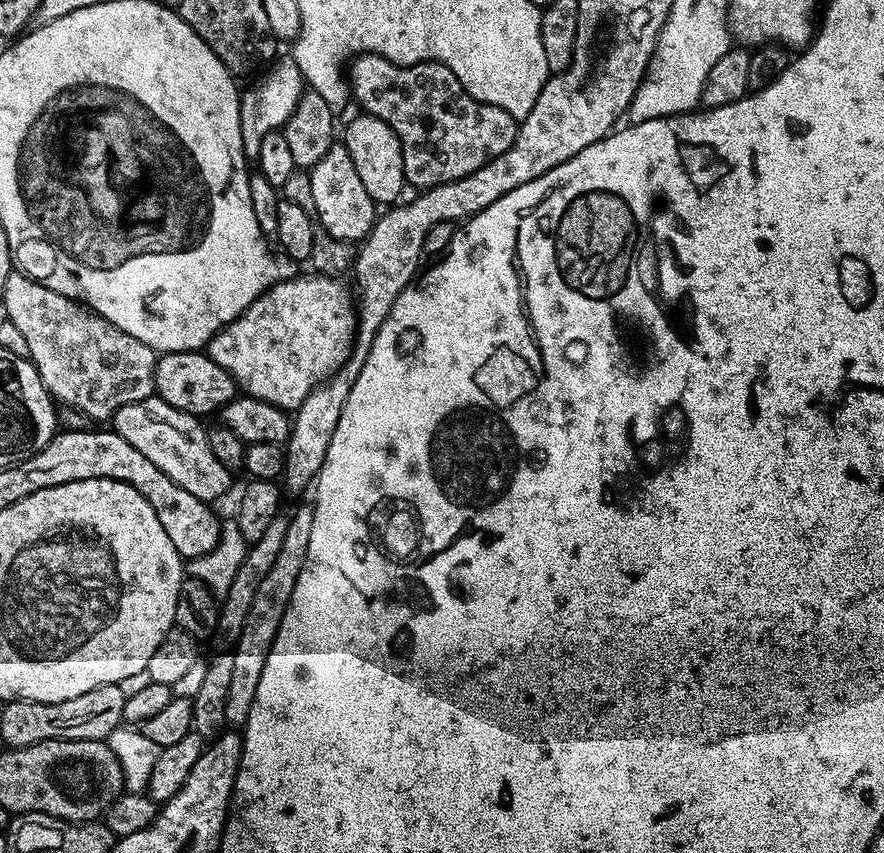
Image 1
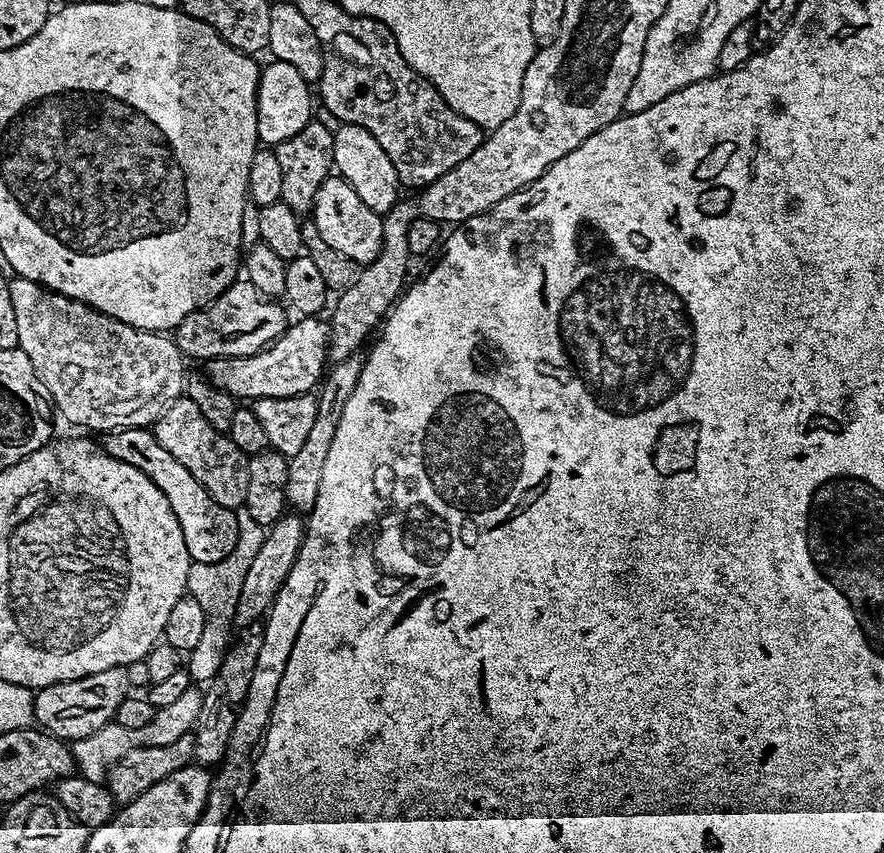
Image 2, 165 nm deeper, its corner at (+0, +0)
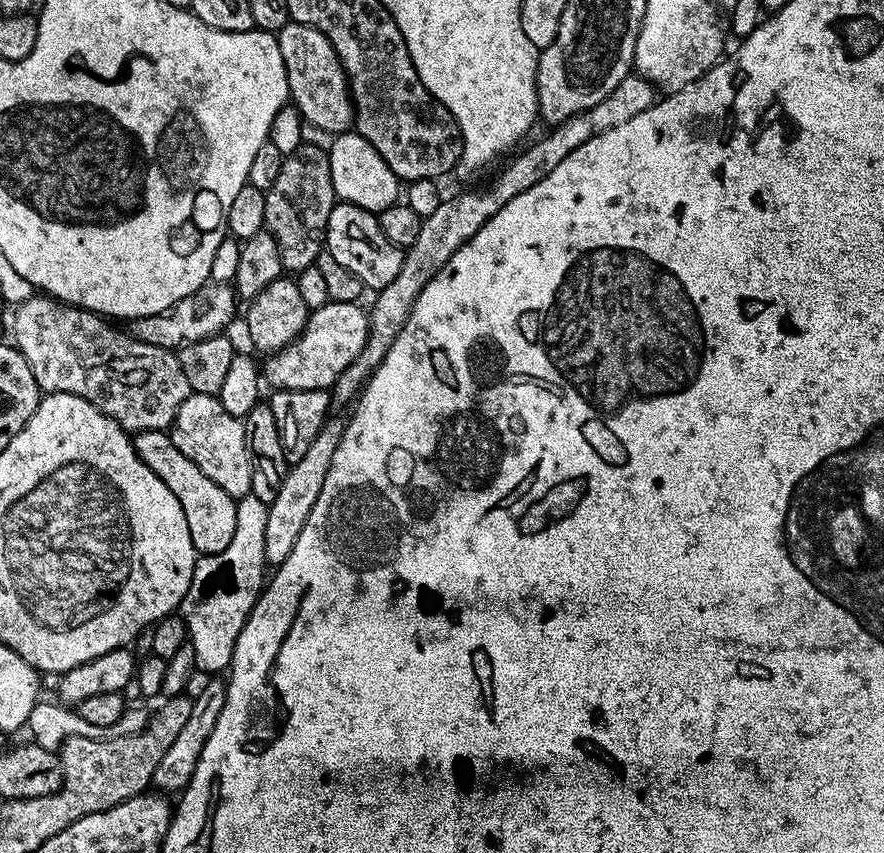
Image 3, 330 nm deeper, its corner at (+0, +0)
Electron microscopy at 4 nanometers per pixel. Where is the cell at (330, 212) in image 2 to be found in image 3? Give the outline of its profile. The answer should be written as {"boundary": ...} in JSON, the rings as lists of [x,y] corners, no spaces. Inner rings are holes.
{"boundary":[[[338,202],[330,210],[330,222],[326,237],[326,250],[341,266],[346,266],[364,283],[365,289],[379,290],[390,286],[391,280],[402,270],[405,249],[394,246],[382,234],[382,226],[377,213],[367,212],[353,204]]]}

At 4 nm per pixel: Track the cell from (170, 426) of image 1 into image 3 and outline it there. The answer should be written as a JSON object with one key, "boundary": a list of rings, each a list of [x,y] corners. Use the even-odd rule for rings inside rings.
{"boundary":[[[192,392],[178,406],[178,414],[172,419],[170,435],[174,446],[206,474],[226,494],[233,498],[247,496],[252,490],[252,456],[248,453],[248,435],[244,429],[244,420],[226,411],[219,396],[207,396]]]}

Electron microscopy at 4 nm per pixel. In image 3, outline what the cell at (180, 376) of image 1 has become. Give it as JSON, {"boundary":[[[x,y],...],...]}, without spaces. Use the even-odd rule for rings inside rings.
{"boundary":[[[329,300],[320,308],[311,309],[306,326],[301,331],[296,340],[290,341],[285,348],[271,353],[268,360],[262,364],[262,376],[272,390],[328,390],[332,383],[358,358],[358,353],[362,351],[362,346],[366,346],[368,337],[368,313],[361,305],[356,302],[338,302]]]}

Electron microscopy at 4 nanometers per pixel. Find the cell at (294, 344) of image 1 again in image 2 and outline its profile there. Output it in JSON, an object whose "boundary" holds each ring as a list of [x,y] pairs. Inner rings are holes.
{"boundary":[[[237,278],[221,296],[215,296],[203,308],[196,309],[174,329],[176,345],[185,357],[193,356],[201,362],[207,362],[219,356],[245,356],[261,352],[262,349],[274,343],[290,323],[290,317],[284,313],[285,305],[281,304],[275,299],[262,295],[247,278]]]}

